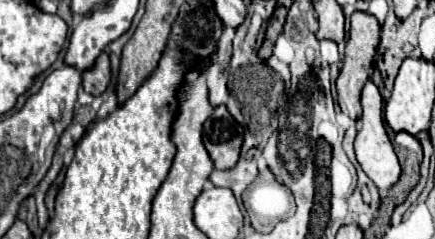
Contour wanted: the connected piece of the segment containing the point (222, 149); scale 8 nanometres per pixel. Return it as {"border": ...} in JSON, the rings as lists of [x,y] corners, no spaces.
{"border":[[[217,106],[203,124],[203,146],[217,170],[229,170],[237,164],[243,142],[243,126],[233,120],[225,106]]]}

